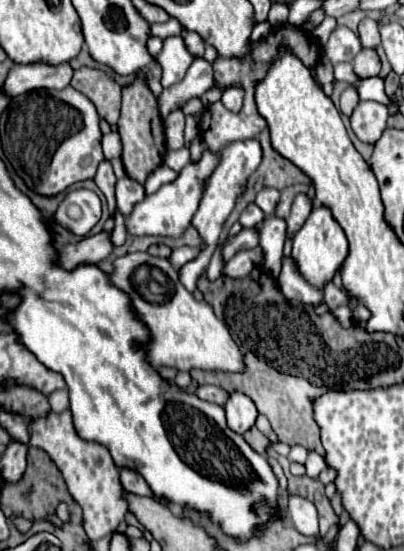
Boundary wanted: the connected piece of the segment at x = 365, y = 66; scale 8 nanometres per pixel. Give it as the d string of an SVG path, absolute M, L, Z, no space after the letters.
M361 50L353 60L353 70L361 78L377 76L382 68L381 60L376 50Z

